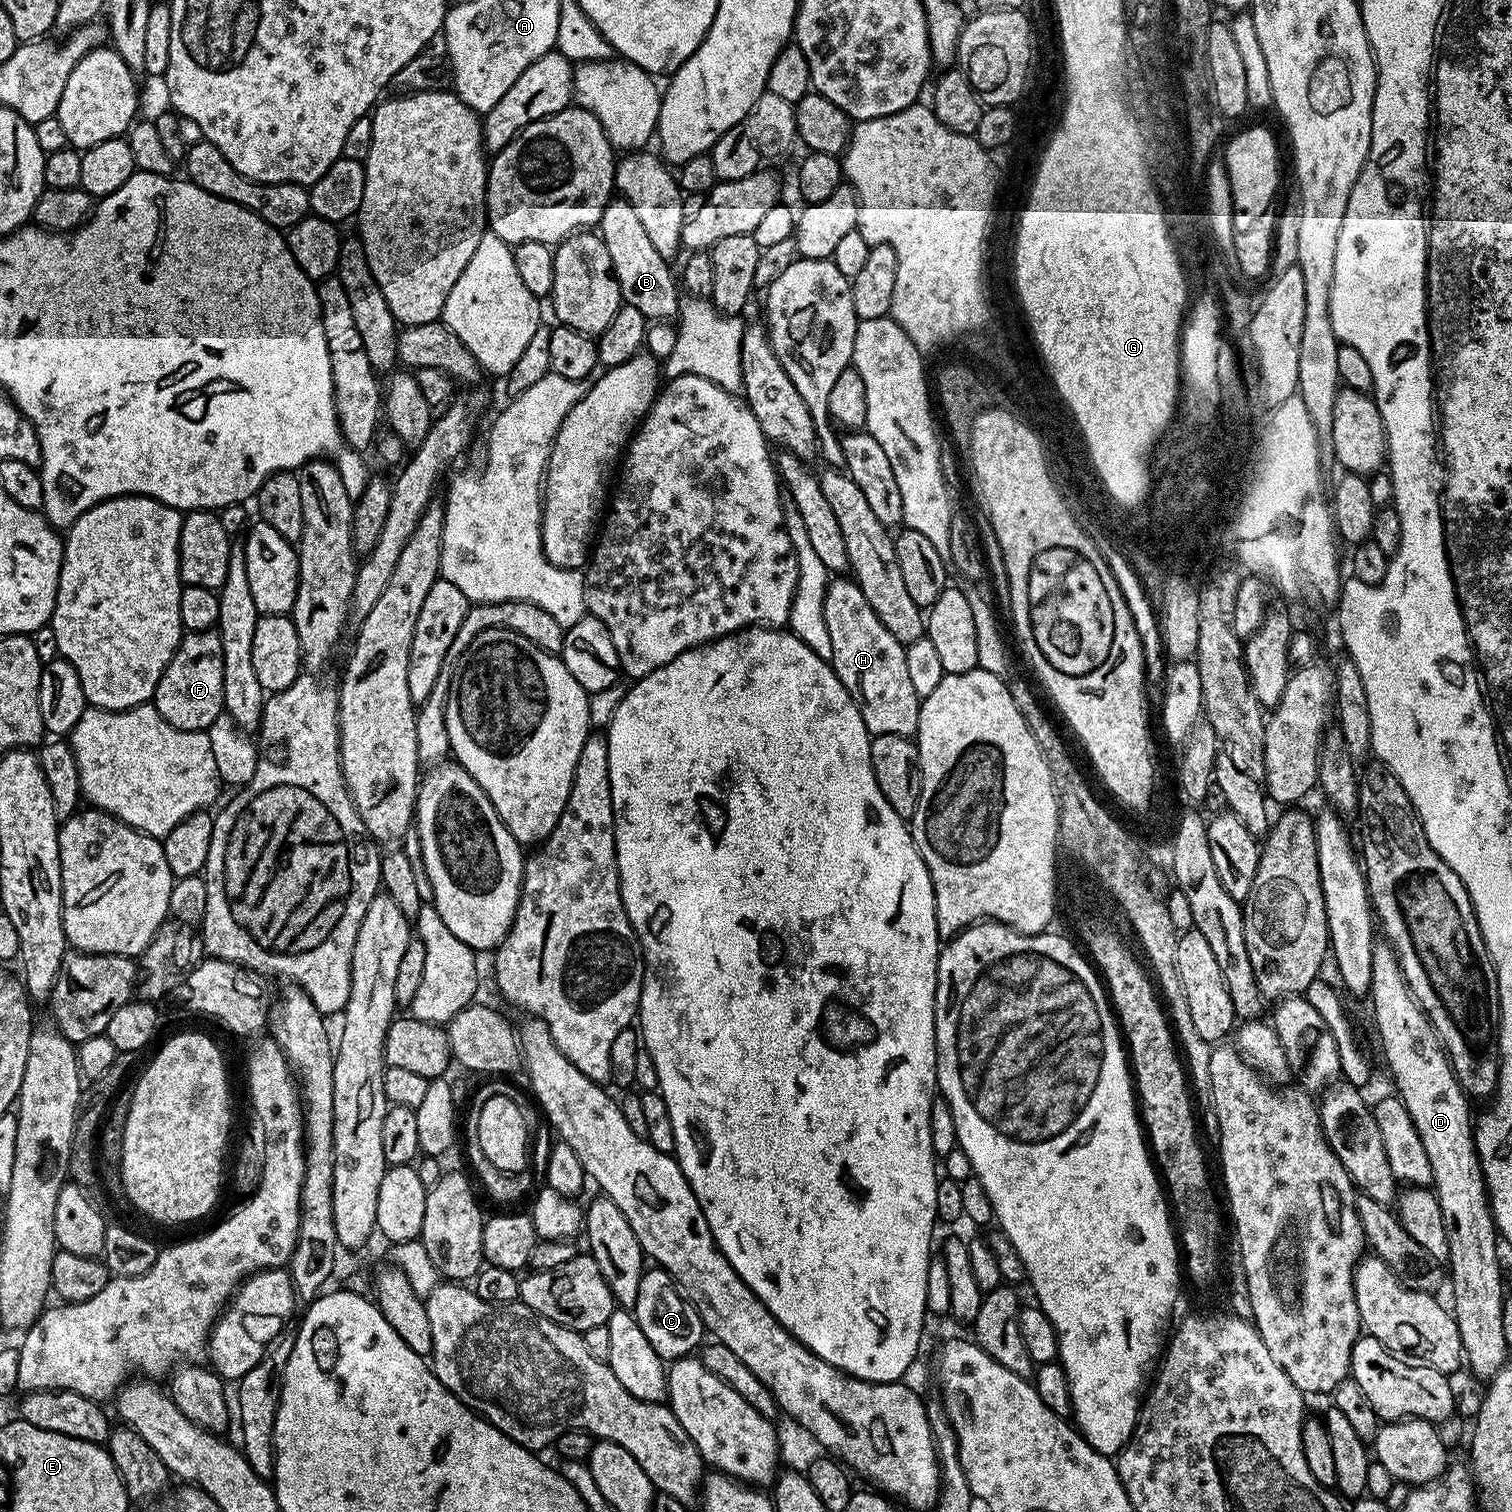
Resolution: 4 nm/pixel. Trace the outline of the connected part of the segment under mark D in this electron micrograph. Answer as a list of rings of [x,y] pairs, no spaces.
[[[1387,942],[1373,943],[1374,958],[1372,959],[1372,991],[1370,993],[1370,1001],[1372,1000],[1372,1012],[1376,1015],[1376,1032],[1380,1035],[1380,1042],[1384,1046],[1384,1058],[1388,1062],[1389,1068],[1392,1070],[1392,1078],[1396,1082],[1399,1097],[1404,1101],[1406,1110],[1410,1114],[1410,1118],[1414,1122],[1414,1126],[1418,1130],[1418,1138],[1422,1140],[1422,1145],[1426,1148],[1426,1155],[1430,1160],[1430,1168],[1433,1171],[1433,1178],[1431,1185],[1434,1187],[1436,1197],[1438,1198],[1438,1206],[1442,1206],[1442,1222],[1446,1222],[1446,1240],[1448,1242],[1448,1258],[1446,1261],[1447,1267],[1450,1269],[1450,1284],[1452,1280],[1452,1300],[1456,1303],[1454,1307],[1454,1315],[1456,1318],[1456,1325],[1458,1326],[1458,1334],[1460,1341],[1466,1353],[1466,1364],[1472,1367],[1472,1372],[1477,1376],[1481,1382],[1487,1382],[1492,1377],[1498,1374],[1500,1368],[1505,1367],[1509,1363],[1508,1352],[1510,1352],[1510,1345],[1506,1342],[1506,1334],[1502,1331],[1502,1306],[1504,1305],[1504,1298],[1506,1289],[1504,1289],[1504,1280],[1500,1277],[1500,1248],[1498,1243],[1498,1233],[1496,1231],[1496,1219],[1492,1216],[1492,1206],[1488,1198],[1488,1189],[1484,1182],[1484,1171],[1480,1165],[1480,1159],[1476,1153],[1476,1137],[1474,1135],[1474,1116],[1468,1113],[1468,1104],[1470,1104],[1469,1097],[1464,1095],[1460,1088],[1460,1083],[1456,1080],[1456,1075],[1452,1069],[1452,1063],[1448,1060],[1444,1048],[1440,1044],[1438,1034],[1434,1030],[1434,1026],[1428,1021],[1428,1016],[1420,1009],[1420,1004],[1412,997],[1412,991],[1408,988],[1406,978],[1400,969],[1400,960],[1396,957],[1396,952],[1392,945]]]

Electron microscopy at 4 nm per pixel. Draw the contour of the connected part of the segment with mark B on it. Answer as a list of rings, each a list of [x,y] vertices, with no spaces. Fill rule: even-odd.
[[[613,198],[602,210],[598,234],[604,239],[606,250],[610,250],[612,271],[619,282],[621,301],[635,306],[649,320],[665,321],[675,319],[680,310],[680,288],[671,272],[669,261],[664,260],[646,234],[637,211],[623,198]]]

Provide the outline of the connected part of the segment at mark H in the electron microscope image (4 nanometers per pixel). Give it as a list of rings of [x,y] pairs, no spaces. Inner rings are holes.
[[[829,579],[824,613],[826,614],[826,630],[830,630],[832,669],[838,674],[842,686],[846,686],[846,690],[854,698],[862,714],[862,722],[866,722],[868,733],[872,736],[894,734],[909,738],[915,737],[918,730],[921,698],[914,692],[913,683],[910,682],[909,667],[906,666],[905,645],[900,644],[898,638],[894,638],[894,634],[886,630],[886,626],[882,626],[878,614],[874,614],[870,602],[866,602],[866,594],[862,594],[855,579]]]

